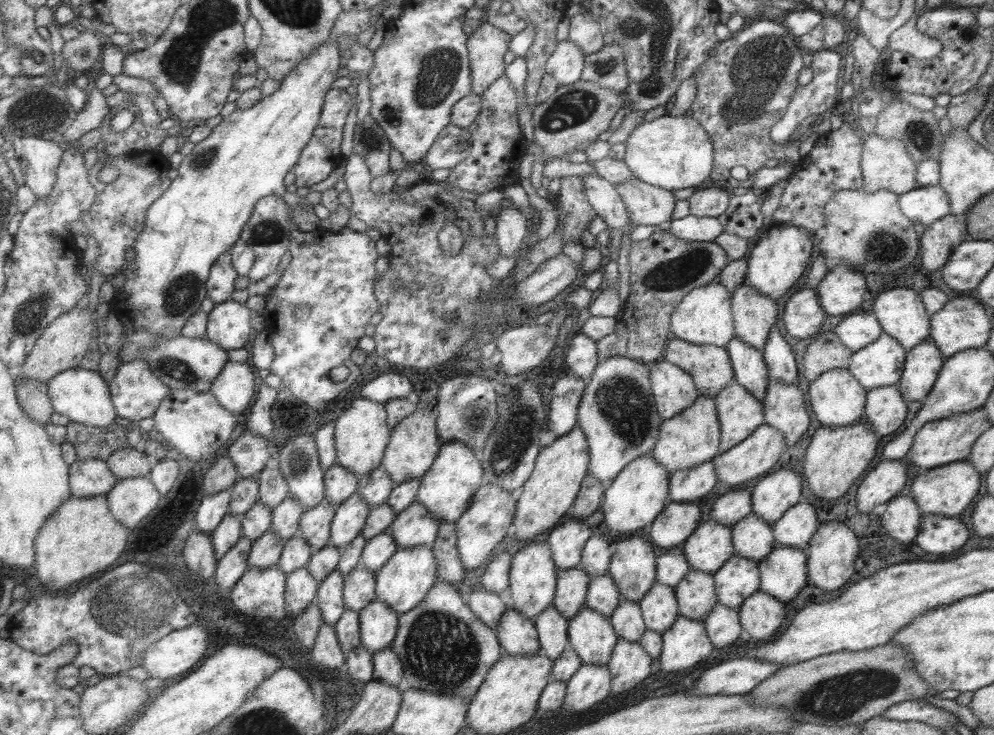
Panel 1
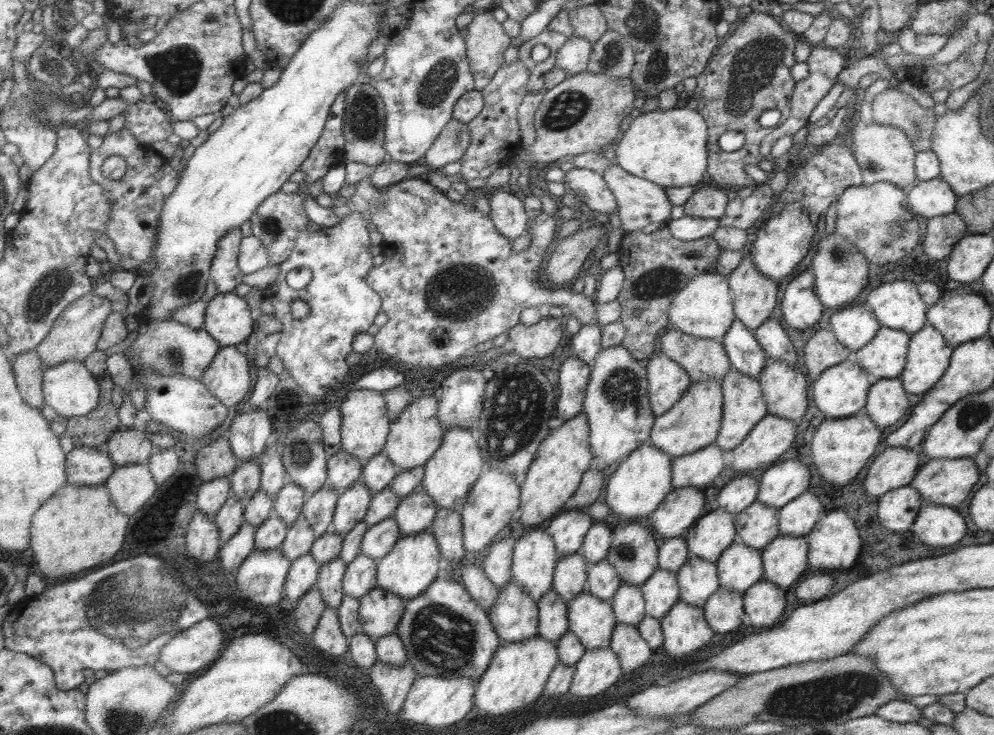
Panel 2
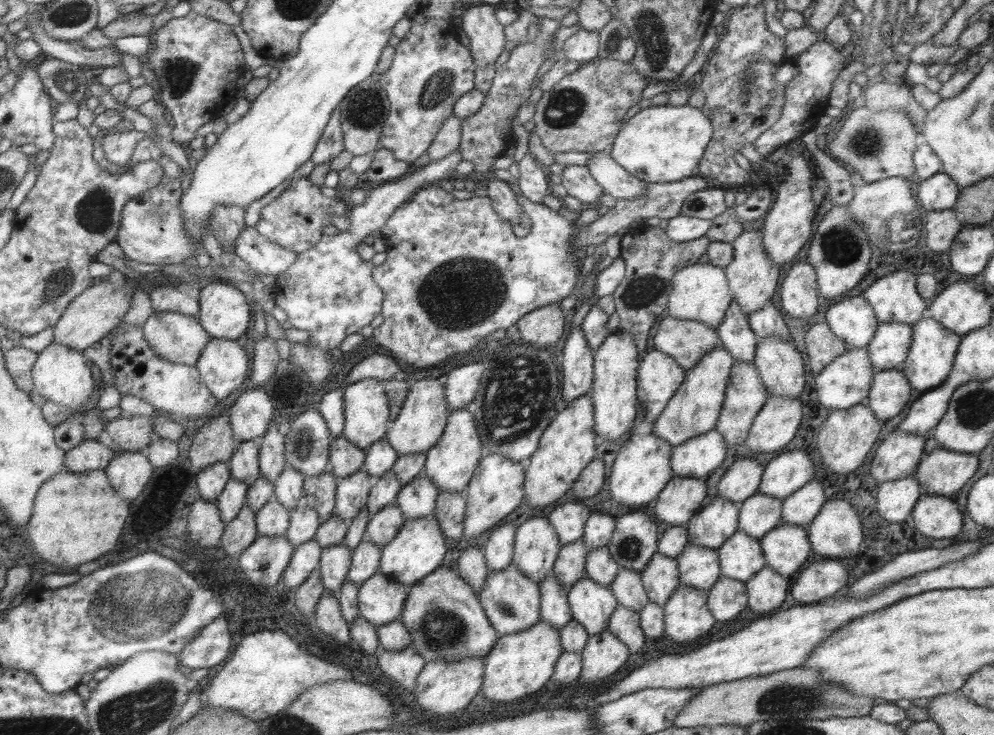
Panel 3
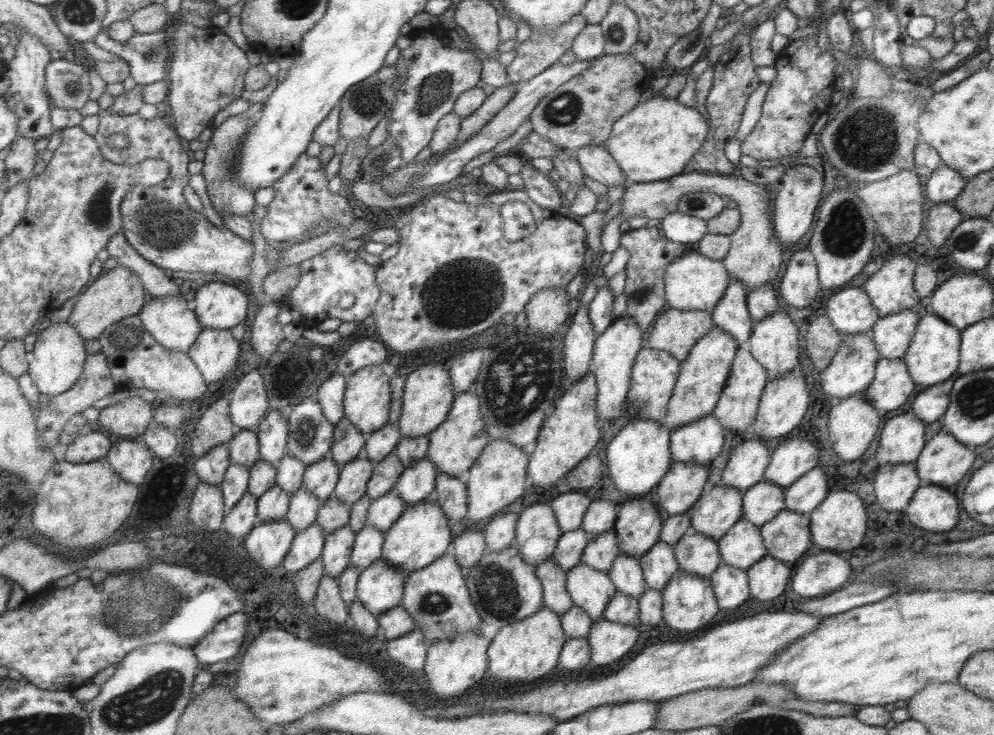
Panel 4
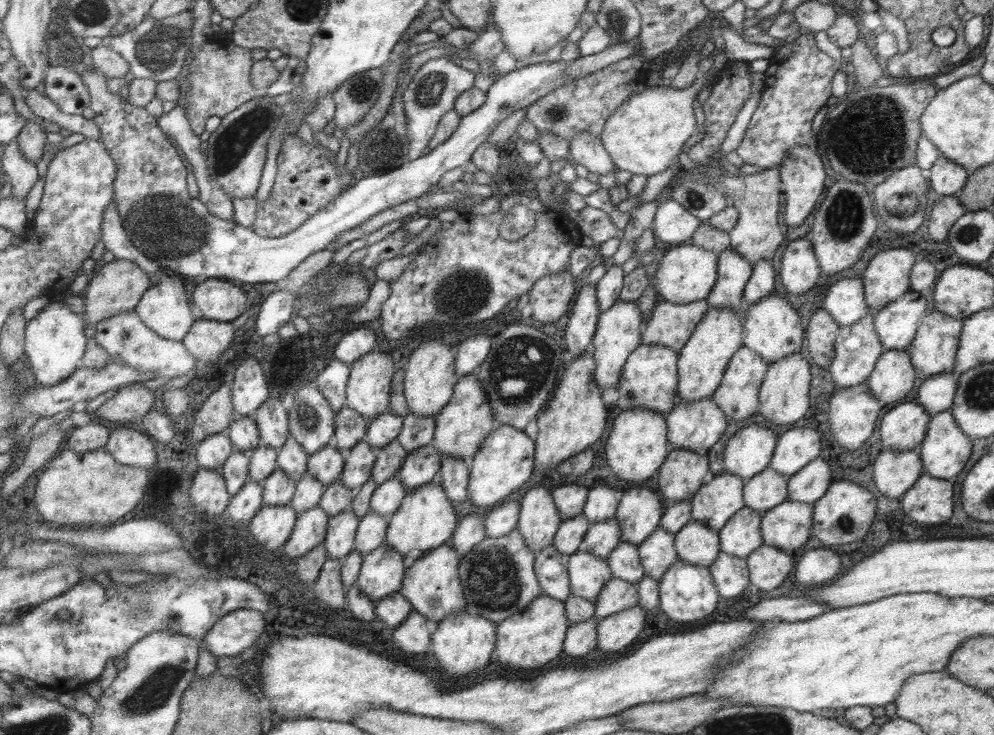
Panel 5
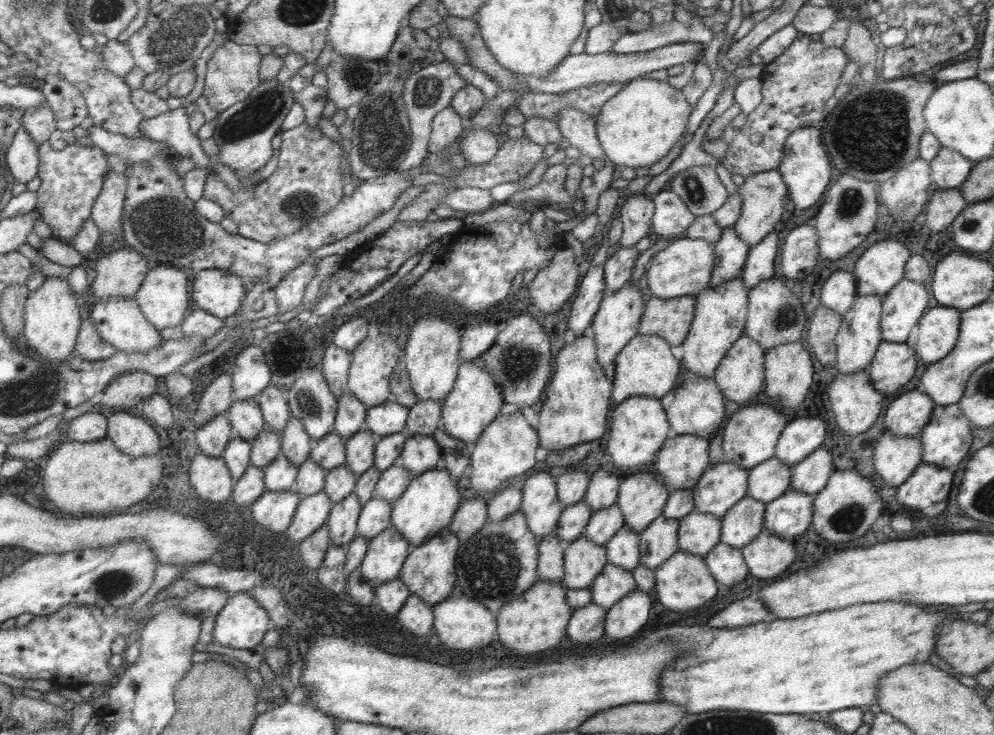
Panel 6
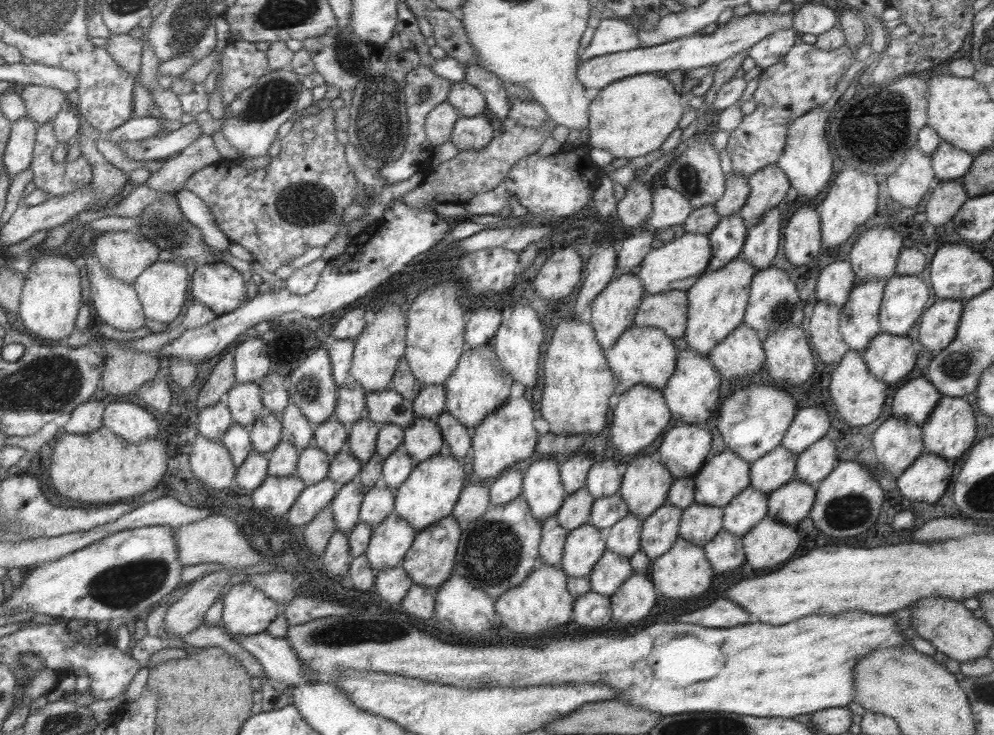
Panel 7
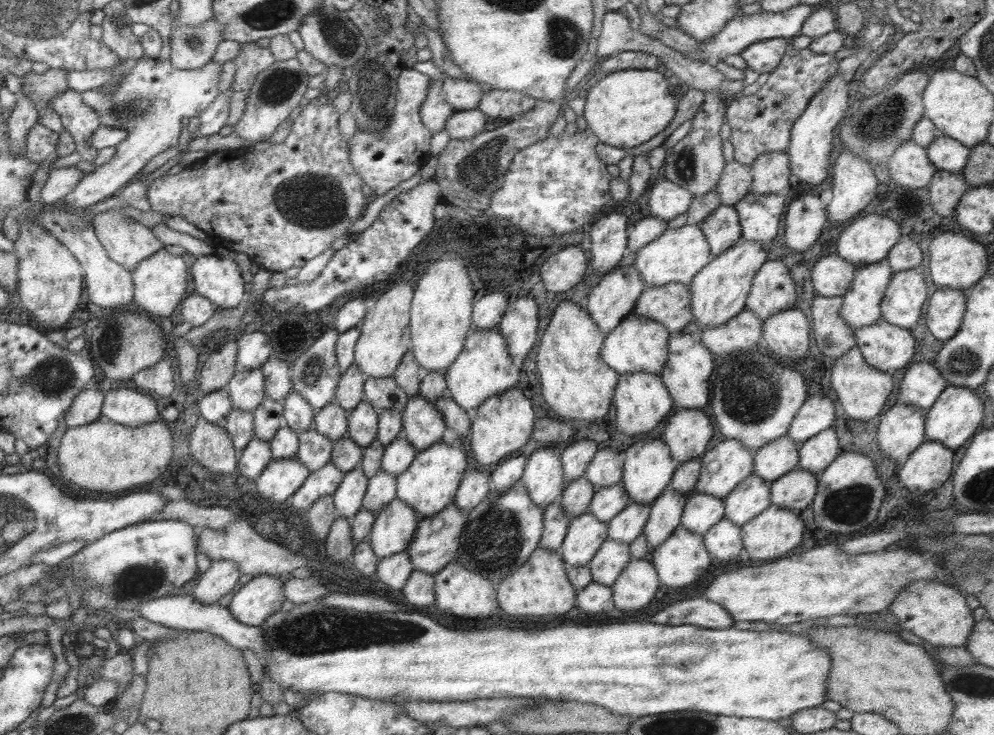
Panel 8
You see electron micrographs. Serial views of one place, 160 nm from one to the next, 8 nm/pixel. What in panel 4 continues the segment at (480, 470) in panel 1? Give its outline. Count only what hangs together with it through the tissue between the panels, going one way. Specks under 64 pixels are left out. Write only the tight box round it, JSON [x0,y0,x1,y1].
[425,392,489,477]

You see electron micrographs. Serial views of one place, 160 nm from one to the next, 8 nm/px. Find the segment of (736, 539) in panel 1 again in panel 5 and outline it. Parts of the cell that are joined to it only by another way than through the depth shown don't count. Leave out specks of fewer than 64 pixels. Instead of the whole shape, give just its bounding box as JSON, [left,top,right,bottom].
[742,466,790,513]

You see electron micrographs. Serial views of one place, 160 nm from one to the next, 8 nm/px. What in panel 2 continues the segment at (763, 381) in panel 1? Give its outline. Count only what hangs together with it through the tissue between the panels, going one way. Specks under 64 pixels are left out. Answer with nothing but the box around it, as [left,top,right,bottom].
[722,319,766,380]

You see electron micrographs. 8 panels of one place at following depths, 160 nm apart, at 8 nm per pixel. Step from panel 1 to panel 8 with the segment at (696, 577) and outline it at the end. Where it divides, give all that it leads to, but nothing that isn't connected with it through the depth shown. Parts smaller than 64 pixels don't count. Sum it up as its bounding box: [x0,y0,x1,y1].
[680,492,724,536]

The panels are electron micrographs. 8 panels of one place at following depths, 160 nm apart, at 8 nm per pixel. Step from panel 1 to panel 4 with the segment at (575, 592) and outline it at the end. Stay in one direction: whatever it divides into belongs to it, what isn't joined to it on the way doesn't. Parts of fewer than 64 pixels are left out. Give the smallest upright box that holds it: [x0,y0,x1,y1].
[551,528,589,572]

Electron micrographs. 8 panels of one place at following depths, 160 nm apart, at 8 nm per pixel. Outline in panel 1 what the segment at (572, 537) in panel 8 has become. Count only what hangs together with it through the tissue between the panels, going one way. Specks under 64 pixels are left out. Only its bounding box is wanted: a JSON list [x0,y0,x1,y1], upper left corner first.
[568,607,618,665]

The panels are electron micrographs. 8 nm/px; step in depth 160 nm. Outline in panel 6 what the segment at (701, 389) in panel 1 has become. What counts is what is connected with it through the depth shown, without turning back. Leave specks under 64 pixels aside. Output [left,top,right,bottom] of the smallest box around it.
[637,295,694,346]

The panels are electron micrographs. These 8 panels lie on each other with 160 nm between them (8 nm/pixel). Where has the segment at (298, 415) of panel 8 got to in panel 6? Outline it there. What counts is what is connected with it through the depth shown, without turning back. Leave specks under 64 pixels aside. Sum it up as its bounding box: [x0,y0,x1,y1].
[280,416,313,466]

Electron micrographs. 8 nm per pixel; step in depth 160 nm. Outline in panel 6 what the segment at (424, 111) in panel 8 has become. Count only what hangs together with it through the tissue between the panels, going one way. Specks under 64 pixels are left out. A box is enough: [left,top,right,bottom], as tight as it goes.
[428,106,464,154]

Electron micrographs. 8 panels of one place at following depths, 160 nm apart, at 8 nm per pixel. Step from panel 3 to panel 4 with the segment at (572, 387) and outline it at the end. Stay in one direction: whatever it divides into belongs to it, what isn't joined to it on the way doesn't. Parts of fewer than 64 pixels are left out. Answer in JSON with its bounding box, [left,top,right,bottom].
[563,302,596,383]

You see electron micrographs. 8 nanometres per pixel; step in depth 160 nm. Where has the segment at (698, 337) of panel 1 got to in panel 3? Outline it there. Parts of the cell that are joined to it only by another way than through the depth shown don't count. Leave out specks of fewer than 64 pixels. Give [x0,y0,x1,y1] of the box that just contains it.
[665,259,733,330]

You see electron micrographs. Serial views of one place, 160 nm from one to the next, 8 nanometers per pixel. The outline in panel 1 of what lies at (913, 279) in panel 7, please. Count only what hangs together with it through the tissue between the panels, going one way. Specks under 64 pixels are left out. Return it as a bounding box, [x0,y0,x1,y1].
[848,332,906,391]

